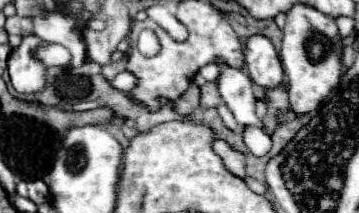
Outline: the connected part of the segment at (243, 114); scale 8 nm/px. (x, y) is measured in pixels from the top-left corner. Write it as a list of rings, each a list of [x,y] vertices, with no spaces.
[[[218,61],[218,67],[220,67],[220,75],[216,79],[216,85],[218,85],[220,97],[224,99],[228,109],[234,113],[236,121],[240,125],[264,127],[262,121],[254,115],[256,95],[252,91],[250,77],[246,73],[242,73],[240,69],[226,65],[224,61]]]

